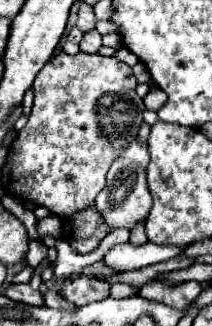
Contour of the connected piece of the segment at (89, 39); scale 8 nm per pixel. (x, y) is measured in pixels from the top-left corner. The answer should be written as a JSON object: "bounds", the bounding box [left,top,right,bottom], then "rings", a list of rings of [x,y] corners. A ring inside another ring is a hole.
{"bounds":[79,30,101,54],"rings":[[[89,30],[83,34],[83,40],[79,44],[79,48],[87,54],[95,54],[101,48],[101,34],[97,30]]]}

